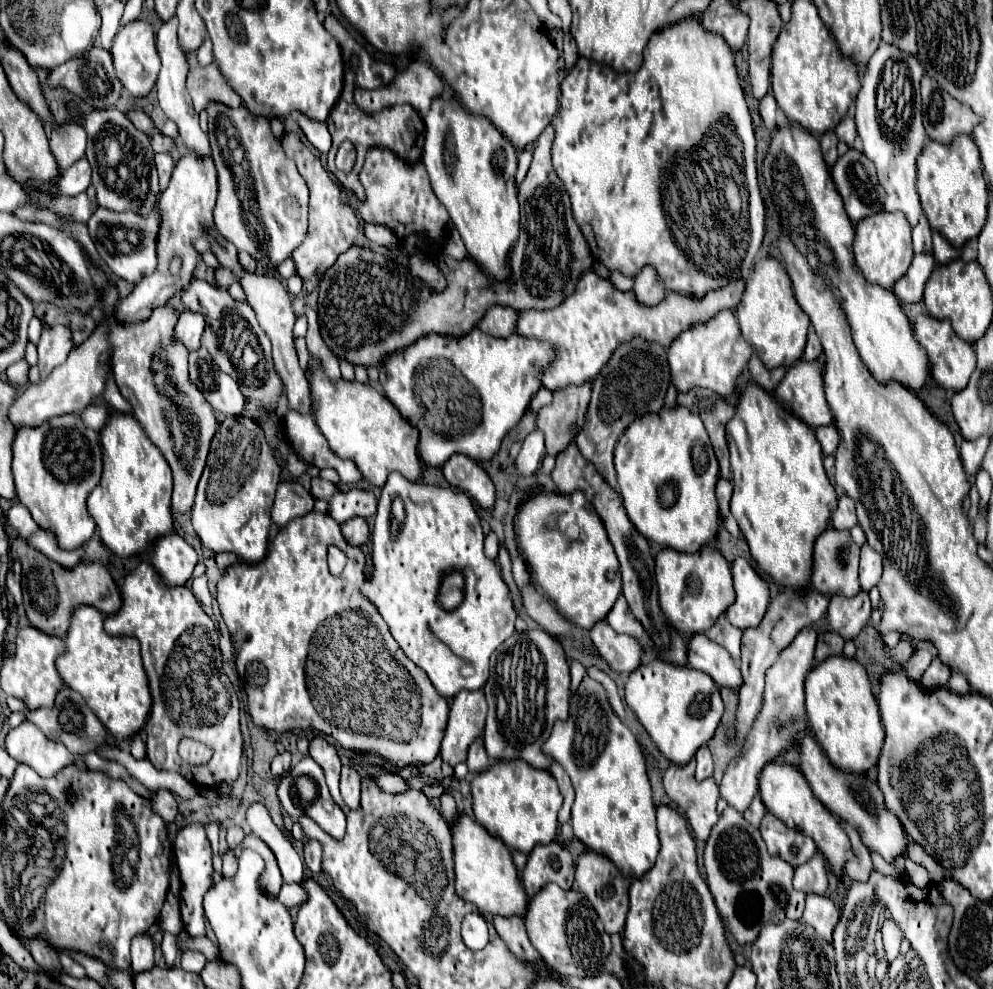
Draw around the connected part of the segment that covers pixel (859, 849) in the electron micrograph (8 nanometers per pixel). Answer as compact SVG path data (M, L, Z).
M844 824L844 830L852 842L852 848L854 848L854 858L846 862L846 874L852 878L852 880L858 880L858 882L866 882L874 870L872 866L872 860L870 860L870 850L862 844L858 832L850 826L850 824Z

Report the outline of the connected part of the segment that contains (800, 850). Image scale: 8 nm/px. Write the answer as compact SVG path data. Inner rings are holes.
M766 812L766 816L762 818L760 834L768 846L768 852L780 856L792 866L800 866L816 854L816 844L812 838L804 836L798 830L790 830L782 820L778 820L770 812Z

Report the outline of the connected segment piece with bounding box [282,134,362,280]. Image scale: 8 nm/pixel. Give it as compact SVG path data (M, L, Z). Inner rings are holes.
M284 134L282 146L286 154L296 162L296 168L306 180L310 190L306 240L302 240L302 244L292 252L292 258L298 266L298 274L302 280L306 280L308 276L320 278L324 270L330 268L336 262L336 258L354 244L356 234L362 234L362 220L356 216L356 212L348 204L342 202L336 182L330 178L330 174L324 170L320 160L304 146L304 142L296 134Z

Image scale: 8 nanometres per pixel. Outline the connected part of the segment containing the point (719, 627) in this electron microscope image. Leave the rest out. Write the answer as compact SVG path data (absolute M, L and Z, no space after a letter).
M724 614L716 620L716 624L714 624L712 628L708 628L708 630L706 630L706 636L708 636L710 640L716 640L720 646L724 646L724 648L730 652L730 656L736 660L736 664L738 664L742 630L734 628L734 626L726 620L726 616L724 616Z

